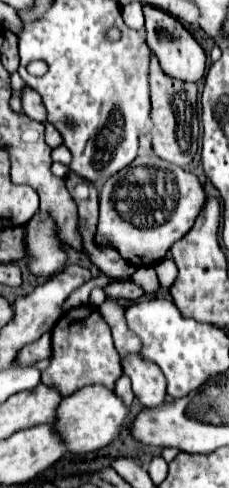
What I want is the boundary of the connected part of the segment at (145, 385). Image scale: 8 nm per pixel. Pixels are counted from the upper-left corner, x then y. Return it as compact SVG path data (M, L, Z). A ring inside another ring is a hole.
M137 353L127 355L123 359L123 373L133 383L135 397L149 409L155 409L165 403L167 397L167 383L161 375L161 369L153 363L145 363Z

